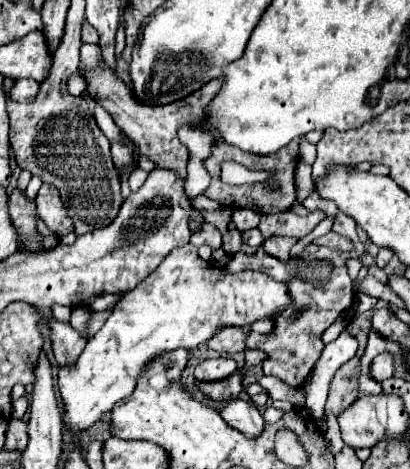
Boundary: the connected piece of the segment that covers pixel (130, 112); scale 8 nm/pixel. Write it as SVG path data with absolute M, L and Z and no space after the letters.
M100 64L96 68L82 70L82 76L86 80L86 94L90 98L94 98L94 100L100 102L100 106L112 116L112 120L116 122L116 126L128 138L132 138L132 142L136 142L136 146L138 146L138 150L140 150L142 156L150 158L156 166L174 170L182 178L186 178L188 150L178 140L176 130L180 126L184 126L184 124L200 124L206 118L204 116L204 108L210 104L210 100L214 98L214 94L222 86L222 80L220 78L208 82L200 90L192 92L188 98L182 98L180 102L172 102L172 104L166 104L166 106L144 106L144 104L136 102L132 90L120 78L116 78L116 74L108 66L104 66L104 64Z

